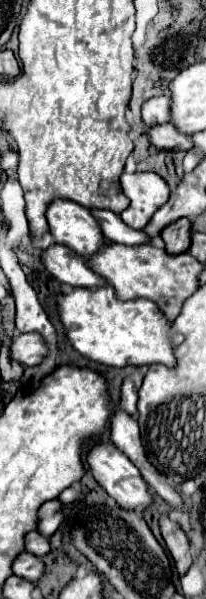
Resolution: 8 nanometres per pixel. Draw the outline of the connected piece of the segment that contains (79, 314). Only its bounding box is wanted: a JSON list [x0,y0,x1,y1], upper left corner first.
[56,284,182,366]

